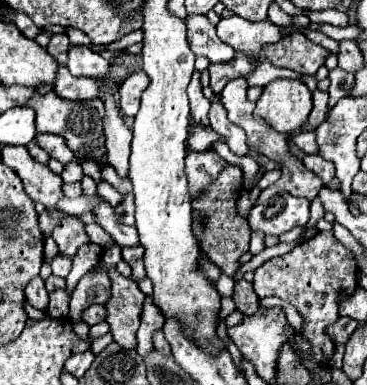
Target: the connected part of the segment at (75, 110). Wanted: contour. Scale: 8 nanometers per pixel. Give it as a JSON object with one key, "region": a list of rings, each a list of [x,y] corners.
{"region":[[[48,92],[46,96],[34,94],[34,100],[28,102],[30,108],[36,110],[36,128],[38,132],[46,134],[60,134],[72,152],[78,152],[82,148],[94,148],[102,144],[104,138],[104,102],[100,98],[94,100],[82,100],[82,102],[66,102],[58,98],[54,92]]]}

